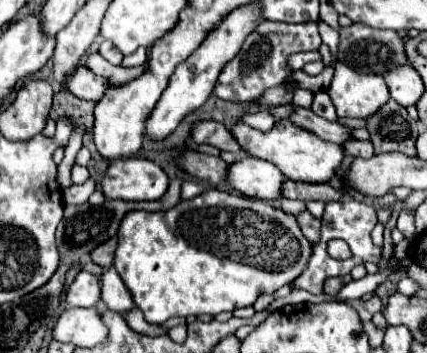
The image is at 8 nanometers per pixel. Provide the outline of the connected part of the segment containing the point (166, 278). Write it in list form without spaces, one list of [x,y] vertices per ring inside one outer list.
[[[204,190],[192,200],[180,200],[166,212],[128,212],[118,228],[118,248],[114,268],[142,310],[146,322],[164,324],[172,316],[198,316],[232,312],[252,306],[260,294],[290,284],[306,268],[312,244],[300,232],[294,216],[262,200],[250,200],[224,190]]]

